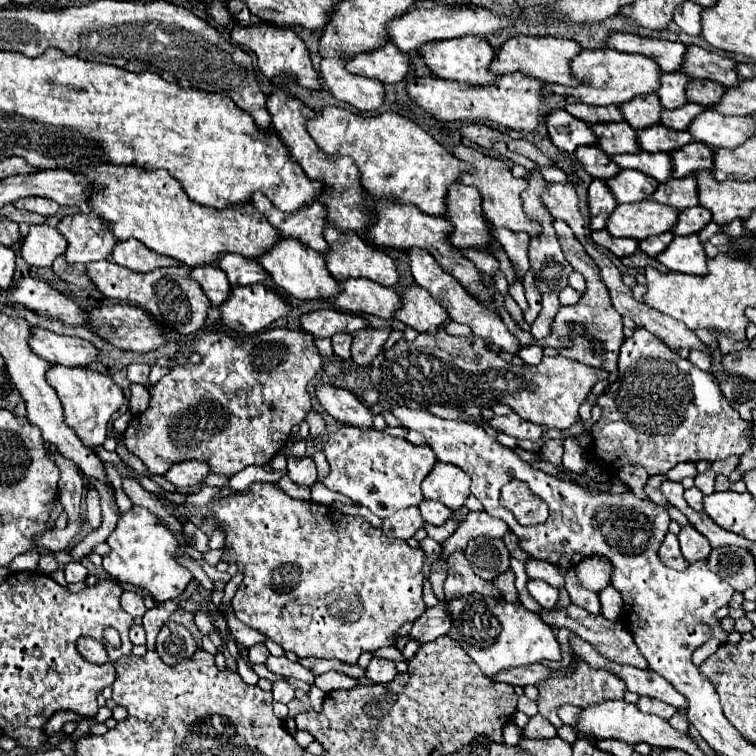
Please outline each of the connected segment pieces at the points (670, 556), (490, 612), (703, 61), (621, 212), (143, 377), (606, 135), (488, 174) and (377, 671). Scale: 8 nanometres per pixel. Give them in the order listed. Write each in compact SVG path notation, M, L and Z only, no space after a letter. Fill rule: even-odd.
M667 533L665 541L659 547L659 559L661 559L663 565L667 565L671 569L677 569L677 571L683 571L683 569L689 567L685 557L681 557L677 535L671 535L671 533Z
M471 593L469 597L459 597L449 601L449 613L453 617L453 629L449 637L459 641L465 653L479 665L483 675L497 675L513 667L533 665L541 661L561 661L561 647L555 631L541 621L541 617L521 603L507 603L505 599L481 597Z
M689 45L681 71L691 77L697 77L697 79L711 79L725 87L735 87L741 83L735 67L737 67L735 59L721 57L717 53L705 51L701 47Z
M653 199L617 205L607 221L607 231L613 237L633 237L641 241L651 235L671 231L673 225L677 223L677 217L679 217L677 209L661 205Z
M133 363L133 365L127 367L127 379L131 383L145 385L147 383L147 377L149 377L149 365L137 365L137 363Z
M627 121L619 123L597 123L593 125L593 131L597 135L597 147L601 147L607 155L619 155L619 153L639 153L643 151L637 145L637 133Z
M463 143L459 145L453 145L451 153L469 163L473 167L473 173L461 173L459 181L465 183L465 185L473 185L479 189L481 197L483 197L483 213L485 217L495 225L495 227L507 227L507 229L513 229L513 231L525 231L529 233L531 237L533 235L539 235L541 233L541 227L539 223L527 219L525 211L523 211L523 205L521 205L521 193L527 189L527 181L525 179L515 179L509 171L509 167L501 161L501 159L495 159L491 155L485 155L481 153L479 149L473 149L473 147L467 147Z
M373 657L371 663L369 663L367 669L365 669L365 675L367 675L367 679L371 679L373 683L389 683L389 681L393 681L393 677L397 675L397 669L395 669L395 663L393 663L393 661Z

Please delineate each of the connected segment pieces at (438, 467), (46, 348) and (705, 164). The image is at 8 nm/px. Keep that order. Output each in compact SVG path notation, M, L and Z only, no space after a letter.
M437 461L421 487L425 499L435 499L445 503L449 509L459 509L469 497L469 485L469 475L463 469L441 465L441 461Z
M35 327L29 339L33 353L49 363L61 363L65 367L89 367L99 355L97 347L79 337L57 335L53 331Z
M697 141L685 145L671 153L673 157L673 177L687 177L699 169L713 169L713 151Z

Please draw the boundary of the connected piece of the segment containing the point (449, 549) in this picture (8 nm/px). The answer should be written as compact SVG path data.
M485 511L481 513L469 513L467 519L461 523L461 527L443 543L443 555L451 555L457 549L463 549L467 541L473 537L503 537L507 533L507 525L501 519L489 517Z

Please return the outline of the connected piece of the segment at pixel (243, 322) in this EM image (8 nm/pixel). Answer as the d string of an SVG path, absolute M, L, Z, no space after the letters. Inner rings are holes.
M263 283L235 287L219 309L223 321L239 333L257 333L291 313L291 305Z

